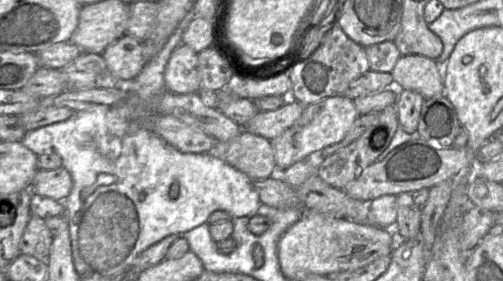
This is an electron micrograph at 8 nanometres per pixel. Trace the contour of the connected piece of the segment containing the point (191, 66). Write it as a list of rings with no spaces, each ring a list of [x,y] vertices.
[[[180,44],[170,55],[164,70],[165,90],[186,95],[201,90],[198,53]]]

